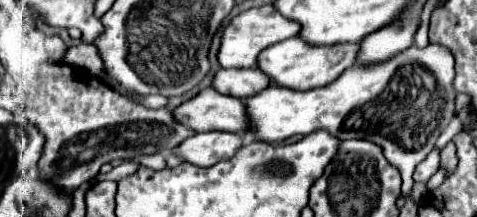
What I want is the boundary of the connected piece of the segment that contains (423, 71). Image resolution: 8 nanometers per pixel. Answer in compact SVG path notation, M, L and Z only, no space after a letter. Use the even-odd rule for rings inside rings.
M410 46L390 62L352 66L330 86L306 92L270 86L246 100L246 112L256 140L286 140L322 128L340 140L366 138L382 146L386 160L400 170L402 194L406 196L414 184L414 168L428 156L438 136L456 116L454 74L454 56L444 46Z

